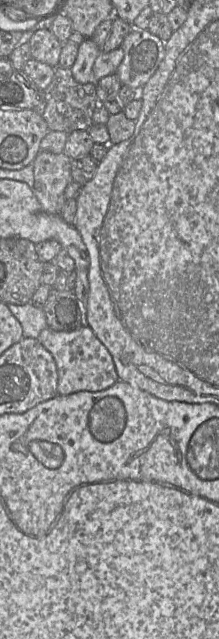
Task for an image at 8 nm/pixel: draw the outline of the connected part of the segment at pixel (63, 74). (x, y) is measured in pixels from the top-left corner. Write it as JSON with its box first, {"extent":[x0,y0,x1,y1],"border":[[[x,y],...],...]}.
{"extent":[43,67,100,134],"border":[[[56,67],[53,79],[44,92],[43,119],[49,131],[70,134],[73,131],[87,131],[93,125],[93,113],[100,104],[96,94],[96,85],[92,82],[79,83],[72,74],[71,68]]]}

